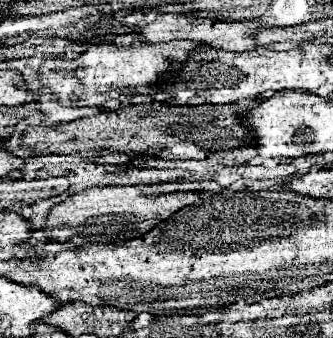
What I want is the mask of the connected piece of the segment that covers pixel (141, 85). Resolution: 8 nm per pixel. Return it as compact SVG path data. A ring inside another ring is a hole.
M168 41L152 45L92 45L88 51L80 53L78 59L44 59L38 71L38 81L44 89L50 89L60 105L66 107L92 107L102 105L108 99L118 99L122 103L130 101L134 95L154 93L156 81L162 73L180 67L186 55L200 43L194 41Z

